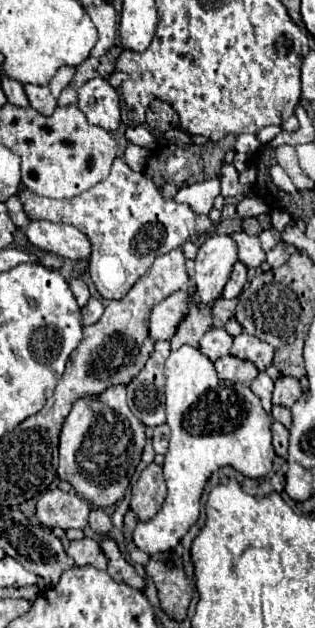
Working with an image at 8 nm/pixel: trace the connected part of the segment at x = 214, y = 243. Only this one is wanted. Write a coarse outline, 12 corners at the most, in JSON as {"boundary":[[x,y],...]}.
{"boundary":[[213,234],[199,246],[195,286],[203,304],[221,296],[237,244]]}

